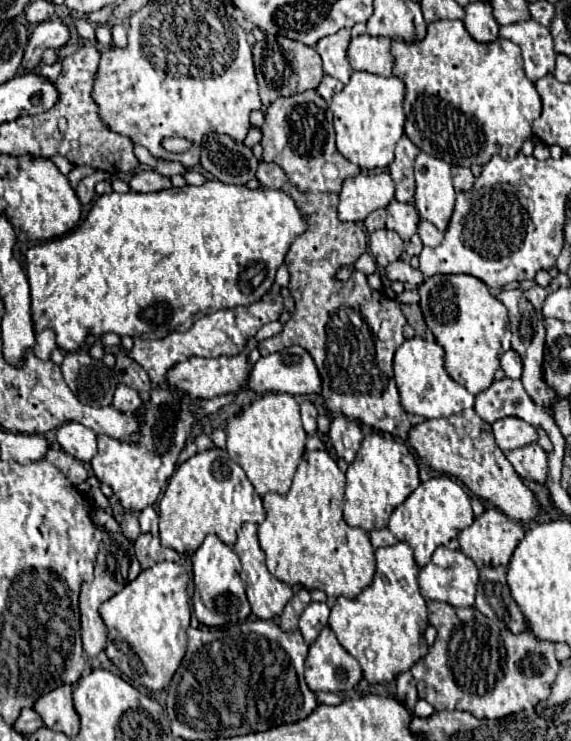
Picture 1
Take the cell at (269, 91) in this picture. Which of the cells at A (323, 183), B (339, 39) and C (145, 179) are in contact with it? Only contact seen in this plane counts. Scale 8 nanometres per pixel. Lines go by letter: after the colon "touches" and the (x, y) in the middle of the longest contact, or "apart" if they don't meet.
A: touches (287, 96)
B: touches (320, 60)
C: apart

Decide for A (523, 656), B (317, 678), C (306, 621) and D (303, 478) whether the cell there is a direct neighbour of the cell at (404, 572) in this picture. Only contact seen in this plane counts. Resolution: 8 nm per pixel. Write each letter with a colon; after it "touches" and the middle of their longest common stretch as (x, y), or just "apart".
A: touches (419, 659)
B: touches (346, 649)
C: touches (328, 617)
D: touches (366, 585)

